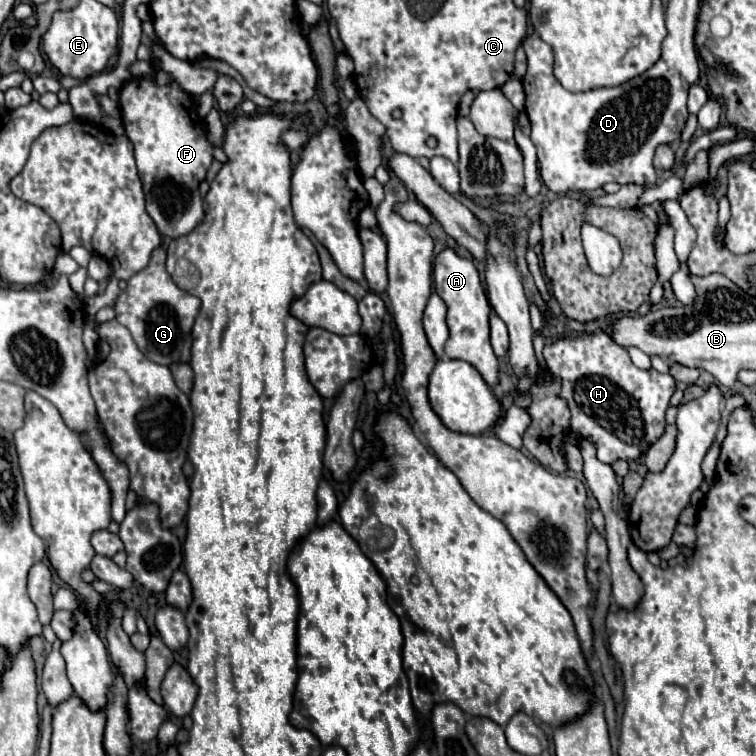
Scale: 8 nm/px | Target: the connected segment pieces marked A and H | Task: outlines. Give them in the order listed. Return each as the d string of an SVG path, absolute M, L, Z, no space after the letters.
M444 249L434 259L434 285L440 299L446 303L446 325L450 329L450 337L446 341L446 357L448 359L462 359L476 367L476 371L482 375L482 379L494 387L498 385L498 359L490 345L490 327L488 327L488 315L490 305L486 299L486 291L482 287L478 269L470 259L460 257L454 249Z
M596 331L596 333L592 333L592 335L580 335L580 337L564 337L564 339L558 339L558 341L550 343L550 345L546 345L542 353L544 353L544 359L546 359L546 363L548 363L550 371L552 371L552 375L562 381L560 397L566 399L566 403L568 403L568 407L570 407L570 415L572 415L572 417L570 417L570 429L572 429L574 433L578 433L580 437L592 441L592 445L596 447L596 457L598 457L602 463L612 465L616 459L638 459L640 455L646 453L648 445L652 445L656 439L660 439L660 435L664 433L664 423L666 423L666 421L664 421L664 415L666 415L666 409L668 409L670 397L672 397L674 389L676 389L676 383L674 383L674 379L672 379L670 373L658 373L656 369L646 369L646 371L644 371L644 369L638 369L638 367L630 361L628 351L626 351L624 347L620 347L606 331Z

